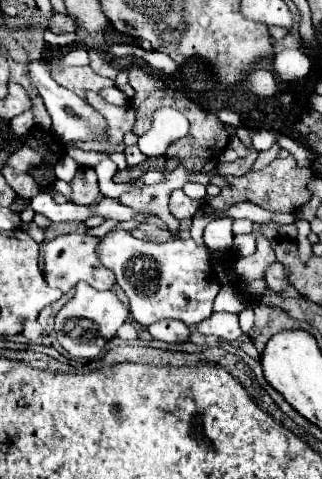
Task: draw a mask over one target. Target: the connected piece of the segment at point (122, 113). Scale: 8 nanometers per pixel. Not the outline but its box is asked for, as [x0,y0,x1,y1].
[87,92,137,146]

